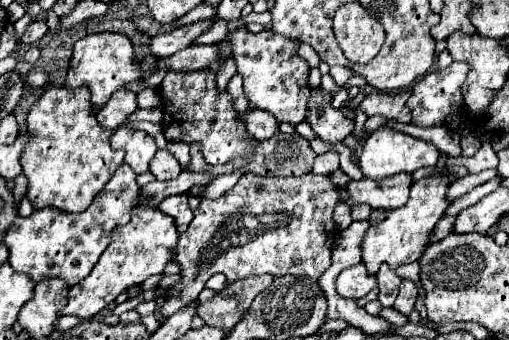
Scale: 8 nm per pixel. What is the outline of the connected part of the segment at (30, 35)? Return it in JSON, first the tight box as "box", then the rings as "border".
{"box":[23,20,47,44],"border":[[[35,20],[29,24],[29,28],[23,34],[23,44],[35,44],[47,34],[47,22],[45,20]]]}

